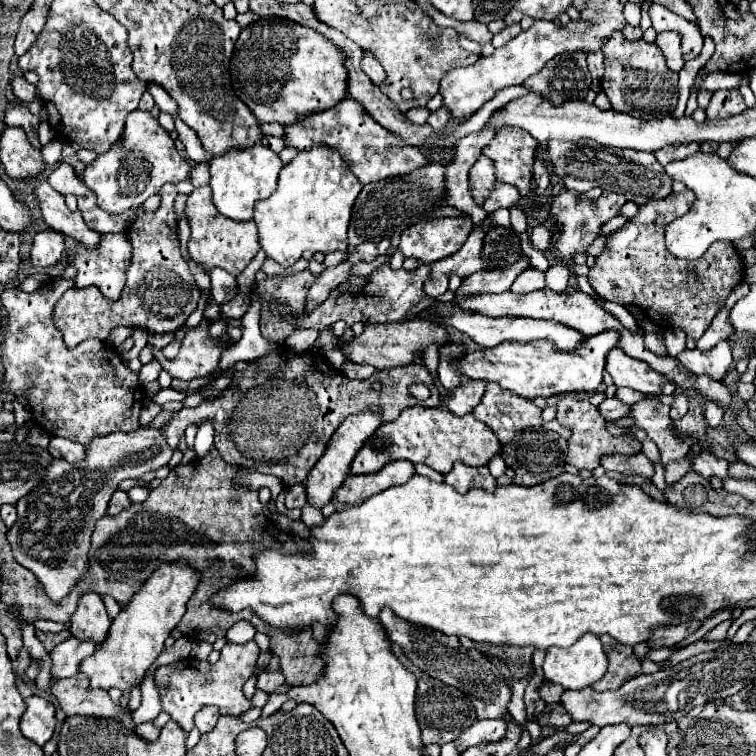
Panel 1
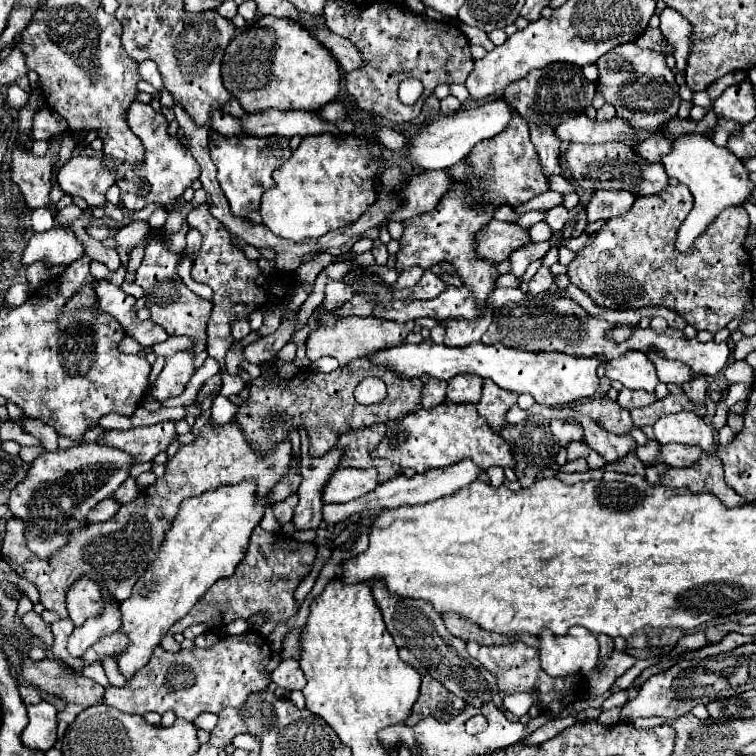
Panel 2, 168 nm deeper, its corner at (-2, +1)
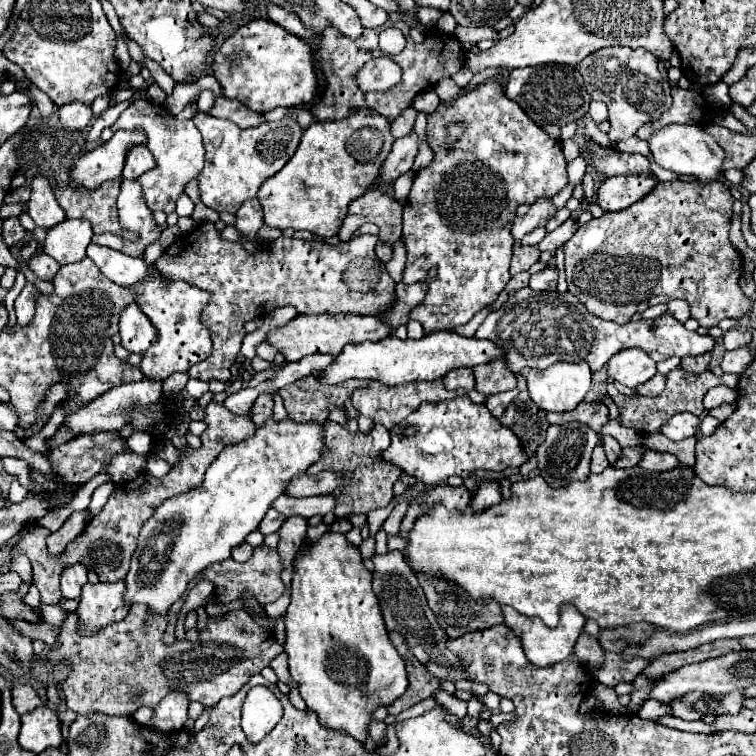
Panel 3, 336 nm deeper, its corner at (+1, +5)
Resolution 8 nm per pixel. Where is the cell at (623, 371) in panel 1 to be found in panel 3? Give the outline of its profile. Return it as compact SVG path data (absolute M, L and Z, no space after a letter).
M626 348L608 360L608 376L624 386L638 386L656 374L656 362L638 348Z

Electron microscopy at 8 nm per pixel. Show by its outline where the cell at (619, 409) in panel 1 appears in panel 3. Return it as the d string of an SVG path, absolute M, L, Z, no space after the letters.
M656 374L652 380L648 380L648 382L640 384L640 386L636 386L634 390L636 390L636 394L638 394L638 396L654 398L654 396L658 396L658 394L664 390L664 382L666 382L666 376Z

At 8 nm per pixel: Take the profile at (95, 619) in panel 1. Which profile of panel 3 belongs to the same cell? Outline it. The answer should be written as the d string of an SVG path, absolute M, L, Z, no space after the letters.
M70 566L62 572L60 592L66 600L80 600L82 586L88 584L88 570L86 566Z

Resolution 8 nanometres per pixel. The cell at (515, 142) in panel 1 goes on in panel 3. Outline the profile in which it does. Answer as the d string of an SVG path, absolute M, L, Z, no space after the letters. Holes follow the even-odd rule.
M498 82L480 84L478 88L458 96L454 102L440 104L436 112L427 116L426 134L434 157L430 166L416 172L408 202L404 206L402 242L406 244L408 258L402 282L430 282L430 290L424 302L410 312L410 318L418 320L424 326L426 334L432 334L438 330L454 332L454 328L468 324L474 314L498 298L510 280L508 268L514 244L514 238L510 234L510 218L516 216L516 208L520 204L534 204L538 198L552 198L558 194L568 184L568 176L560 144L548 138L542 128L532 124L524 110L504 96L504 90ZM452 120L466 122L466 138L462 138L462 142L446 146L446 126ZM430 268L438 270L438 276L434 280L428 280L426 276Z

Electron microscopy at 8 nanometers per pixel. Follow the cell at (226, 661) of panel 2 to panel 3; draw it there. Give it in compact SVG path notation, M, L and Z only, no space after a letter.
M134 606L130 608L128 616L120 620L114 626L106 626L106 630L100 630L98 636L90 638L78 638L74 634L76 630L76 612L70 612L58 638L56 646L50 652L50 666L66 664L70 666L70 674L64 682L60 682L62 692L66 694L66 704L70 710L78 714L88 712L104 712L114 716L132 716L140 706L156 708L160 700L170 692L184 692L190 702L200 702L206 708L214 706L220 698L234 696L254 674L260 674L262 668L266 668L284 648L276 642L274 632L260 628L252 616L244 610L232 610L222 620L208 618L208 628L204 630L200 642L174 642L172 646L166 646L162 642L162 630L164 630L164 618L150 618L146 614L146 606Z

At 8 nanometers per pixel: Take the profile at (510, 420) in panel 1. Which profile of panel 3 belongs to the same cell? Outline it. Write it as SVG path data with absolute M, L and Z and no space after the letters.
M490 362L486 366L476 366L474 376L476 376L476 390L486 398L496 392L516 388L516 376L508 370L504 362Z

